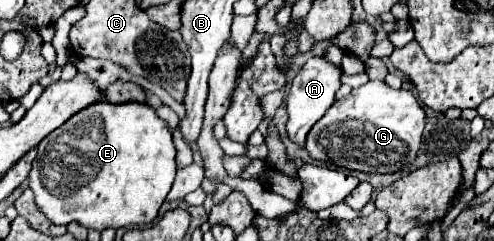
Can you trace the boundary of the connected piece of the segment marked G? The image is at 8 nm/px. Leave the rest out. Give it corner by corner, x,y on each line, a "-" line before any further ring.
369,81
353,89
313,125
305,149
313,159
365,173
405,171
417,157
423,143
427,115
409,89
391,89
383,81

